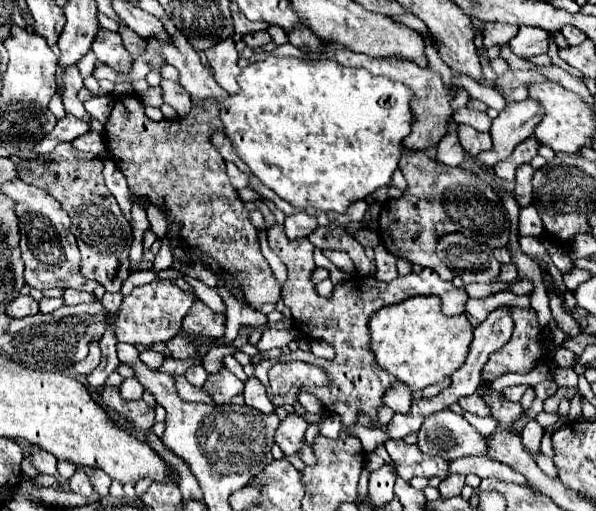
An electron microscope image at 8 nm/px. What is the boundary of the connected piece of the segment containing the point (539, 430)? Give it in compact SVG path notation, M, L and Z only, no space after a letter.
M530 420L521 433L524 446L531 453L537 453L540 450L541 439L544 435L544 429L536 422Z

